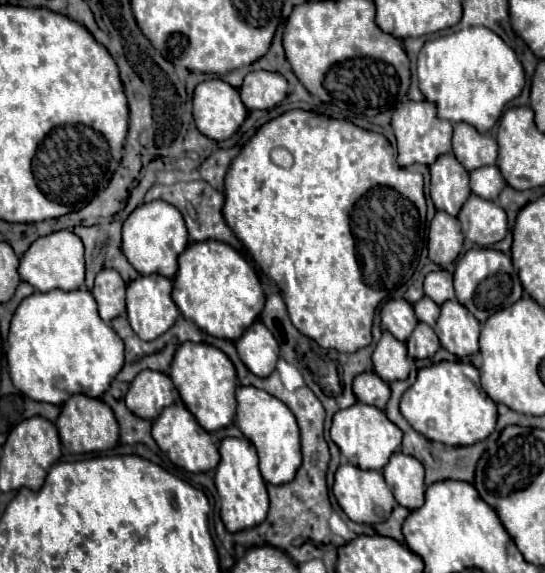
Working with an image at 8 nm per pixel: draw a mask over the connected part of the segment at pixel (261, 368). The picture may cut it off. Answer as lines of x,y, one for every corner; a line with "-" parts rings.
255,320
255,324
251,324
251,328
241,336
239,358
255,376
263,378
275,370
279,358
279,346
269,328
261,320

